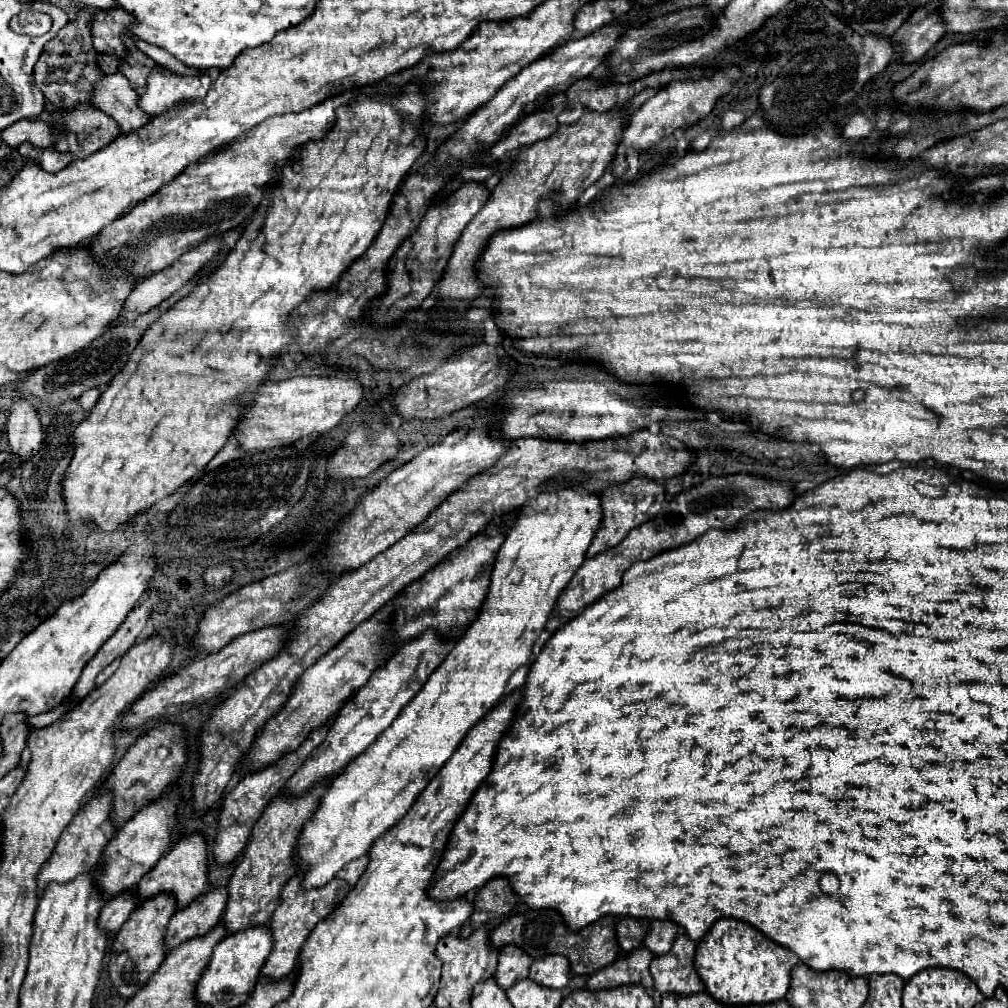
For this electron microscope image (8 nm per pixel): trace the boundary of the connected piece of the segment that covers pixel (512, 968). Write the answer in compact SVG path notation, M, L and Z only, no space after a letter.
M505 946L499 950L499 964L493 978L503 990L507 990L515 982L527 978L531 962L533 960L527 958L527 954L523 954L523 950L519 950L517 946Z

